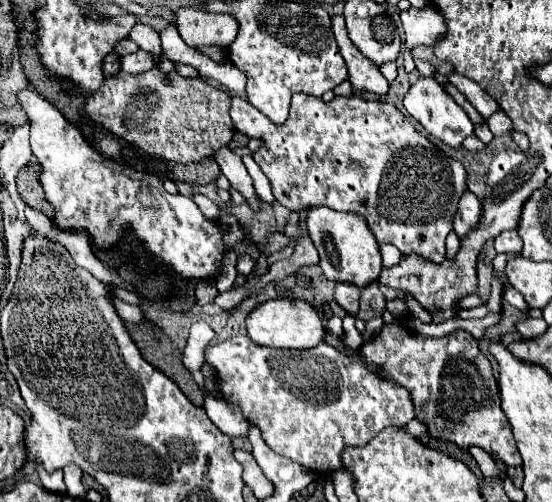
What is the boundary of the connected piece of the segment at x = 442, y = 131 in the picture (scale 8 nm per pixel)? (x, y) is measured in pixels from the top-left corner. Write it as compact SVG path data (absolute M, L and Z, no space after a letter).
M419 77L411 85L409 93L405 95L403 105L409 111L409 115L413 119L417 119L433 137L445 141L451 147L459 147L465 137L475 135L475 125L471 123L471 119L467 117L467 113L453 101L453 97L445 91L445 87L439 85L433 77Z

